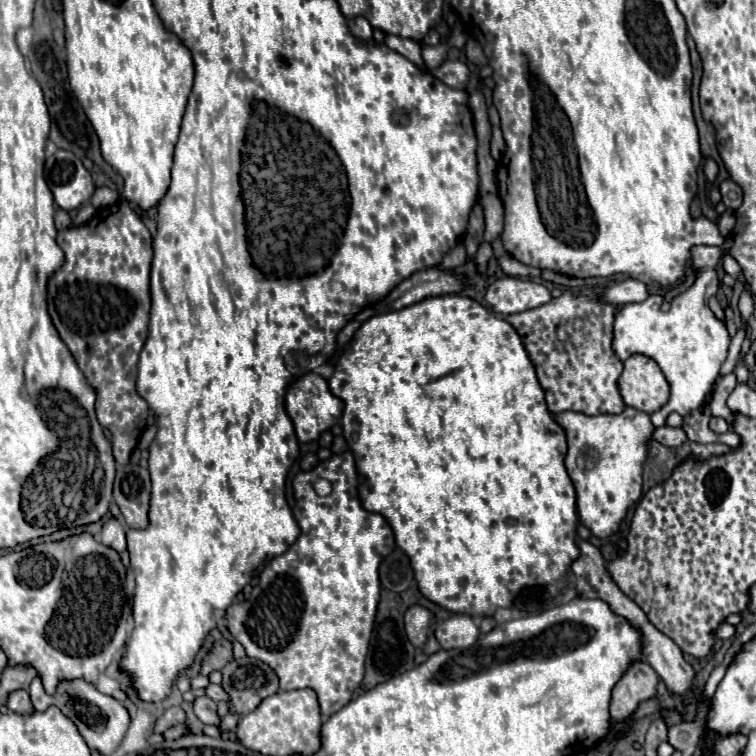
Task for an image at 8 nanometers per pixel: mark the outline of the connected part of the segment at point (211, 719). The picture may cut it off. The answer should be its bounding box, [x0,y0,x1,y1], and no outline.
[194,696,220,726]

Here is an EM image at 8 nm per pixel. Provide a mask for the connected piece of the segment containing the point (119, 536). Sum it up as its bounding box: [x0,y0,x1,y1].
[100,518,126,552]

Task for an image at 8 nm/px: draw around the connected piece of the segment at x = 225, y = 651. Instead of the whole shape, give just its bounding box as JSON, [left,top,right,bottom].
[202,640,232,674]

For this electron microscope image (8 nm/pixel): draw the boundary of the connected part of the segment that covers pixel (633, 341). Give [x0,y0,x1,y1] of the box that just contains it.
[614,246,730,426]

